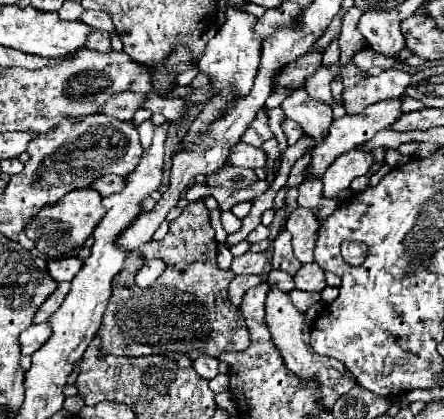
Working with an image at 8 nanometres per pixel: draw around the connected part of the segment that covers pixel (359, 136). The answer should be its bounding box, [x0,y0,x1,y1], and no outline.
[309,98,403,176]

